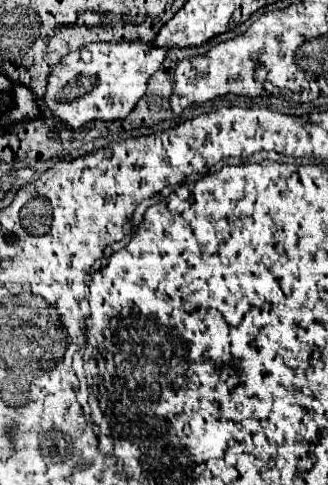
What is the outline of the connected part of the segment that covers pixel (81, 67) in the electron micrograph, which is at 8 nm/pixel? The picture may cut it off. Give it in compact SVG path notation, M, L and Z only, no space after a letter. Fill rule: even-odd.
M97 41L89 43L55 65L47 81L47 107L67 127L81 127L89 121L125 119L147 91L149 77L161 67L167 47L145 41Z

